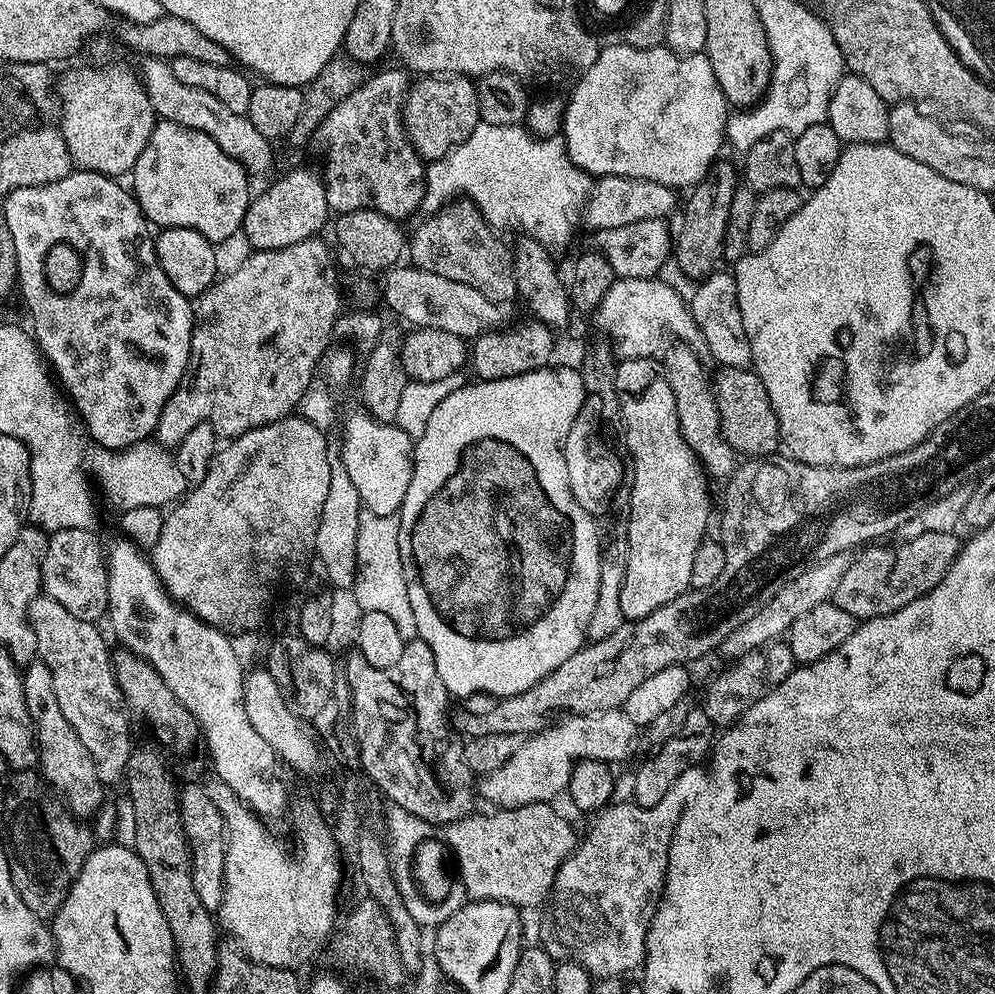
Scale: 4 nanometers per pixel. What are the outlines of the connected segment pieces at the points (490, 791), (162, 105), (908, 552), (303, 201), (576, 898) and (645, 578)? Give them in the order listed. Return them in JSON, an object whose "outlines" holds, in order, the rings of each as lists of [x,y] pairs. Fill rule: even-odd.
{"outlines":[[[[623,708],[591,712],[585,716],[565,715],[541,732],[521,739],[517,753],[498,770],[481,775],[478,796],[489,800],[489,805],[501,808],[521,808],[527,804],[555,801],[555,796],[567,789],[570,774],[579,760],[601,760],[616,766],[632,752],[636,744],[638,726],[626,718]]],[[[143,57],[142,66],[138,68],[139,75],[147,90],[151,106],[159,119],[174,122],[176,125],[186,126],[187,129],[198,130],[214,138],[219,147],[226,154],[230,154],[244,167],[245,172],[268,172],[272,168],[274,152],[273,143],[255,129],[247,116],[234,113],[227,105],[219,101],[214,94],[206,90],[195,89],[194,86],[185,86],[175,77],[169,61],[156,57]]],[[[956,532],[918,534],[918,538],[900,542],[897,548],[865,547],[859,553],[861,556],[853,559],[846,574],[842,574],[831,603],[842,606],[842,610],[846,610],[846,614],[850,614],[857,622],[889,616],[902,610],[902,606],[922,598],[934,590],[938,582],[942,582],[946,570],[950,570],[962,547],[961,537],[958,537]]],[[[296,168],[276,180],[265,192],[260,192],[248,201],[244,215],[242,236],[253,245],[253,249],[265,252],[278,250],[286,246],[300,244],[321,235],[320,232],[330,224],[330,209],[326,202],[326,190],[323,179],[304,168]]],[[[697,766],[686,770],[655,806],[638,806],[634,802],[613,802],[595,817],[592,829],[583,833],[574,851],[562,862],[554,878],[554,886],[543,905],[544,917],[540,920],[540,940],[553,958],[559,962],[578,962],[594,978],[601,976],[623,977],[644,963],[648,927],[664,893],[664,879],[668,873],[668,851],[678,826],[682,810],[704,786],[706,772]]],[[[656,358],[620,360],[616,366],[616,397],[620,403],[619,419],[621,421],[624,420],[624,444],[628,447],[629,454],[632,455],[632,466],[630,462],[632,497],[630,498],[630,518],[628,519],[628,545],[630,546],[630,554],[626,562],[626,582],[622,582],[622,614],[625,621],[635,622],[646,618],[646,614],[654,614],[654,610],[658,610],[658,606],[666,606],[666,602],[678,598],[692,588],[690,569],[692,563],[694,563],[694,550],[698,550],[700,543],[706,539],[707,532],[704,531],[708,528],[708,514],[711,506],[713,509],[714,504],[708,501],[709,477],[706,475],[700,461],[697,460],[695,454],[690,450],[690,446],[680,429],[678,414],[674,406],[674,394],[670,394],[670,382],[666,382],[663,363]]]]}

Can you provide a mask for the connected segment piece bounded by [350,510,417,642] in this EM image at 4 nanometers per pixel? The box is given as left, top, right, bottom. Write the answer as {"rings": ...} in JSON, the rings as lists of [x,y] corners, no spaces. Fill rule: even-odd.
{"rings":[[[367,510],[358,518],[356,577],[350,595],[356,599],[361,613],[386,614],[404,641],[417,639],[414,609],[410,606],[410,594],[406,594],[406,578],[402,570],[402,554],[398,550],[399,515],[379,516]]]}

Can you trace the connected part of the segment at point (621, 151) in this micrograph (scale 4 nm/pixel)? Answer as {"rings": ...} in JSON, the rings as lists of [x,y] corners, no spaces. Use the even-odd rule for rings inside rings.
{"rings":[[[620,42],[601,47],[594,66],[575,84],[572,97],[564,104],[562,135],[572,163],[593,178],[625,176],[688,190],[710,171],[721,155],[720,147],[725,147],[730,105],[714,78],[714,66],[703,54],[680,56],[667,46],[638,50]]]}

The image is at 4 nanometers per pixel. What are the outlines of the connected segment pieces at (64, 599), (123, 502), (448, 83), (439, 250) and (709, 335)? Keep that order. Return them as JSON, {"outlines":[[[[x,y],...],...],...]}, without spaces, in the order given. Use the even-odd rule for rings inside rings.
{"outlines":[[[[67,528],[51,533],[40,563],[40,586],[43,595],[54,598],[74,618],[100,622],[108,610],[108,565],[105,545],[100,545],[94,533],[92,528]]],[[[145,442],[134,444],[130,448],[123,450],[109,450],[107,448],[97,447],[96,453],[92,456],[92,472],[100,479],[100,484],[104,487],[104,492],[108,495],[108,500],[121,513],[133,510],[134,507],[156,507],[163,509],[164,504],[171,505],[179,501],[181,497],[189,491],[189,484],[186,478],[178,470],[178,462],[175,455],[169,449],[159,446],[154,442]]],[[[428,74],[411,85],[408,97],[404,99],[404,128],[408,132],[408,140],[416,148],[421,160],[431,162],[438,158],[446,158],[450,150],[462,146],[470,134],[474,134],[474,126],[482,123],[478,114],[478,94],[475,83],[469,77],[459,74],[449,78],[444,74]]],[[[457,198],[427,218],[429,220],[418,225],[416,233],[410,236],[410,260],[413,265],[472,286],[499,306],[506,305],[507,300],[517,299],[512,248],[496,237],[499,235],[491,224],[484,221],[483,214],[471,200]]],[[[717,270],[705,280],[699,281],[696,293],[690,302],[692,317],[706,338],[708,356],[717,360],[717,365],[726,368],[752,368],[750,338],[746,338],[746,326],[742,326],[742,310],[738,306],[738,286],[731,271]]]]}

